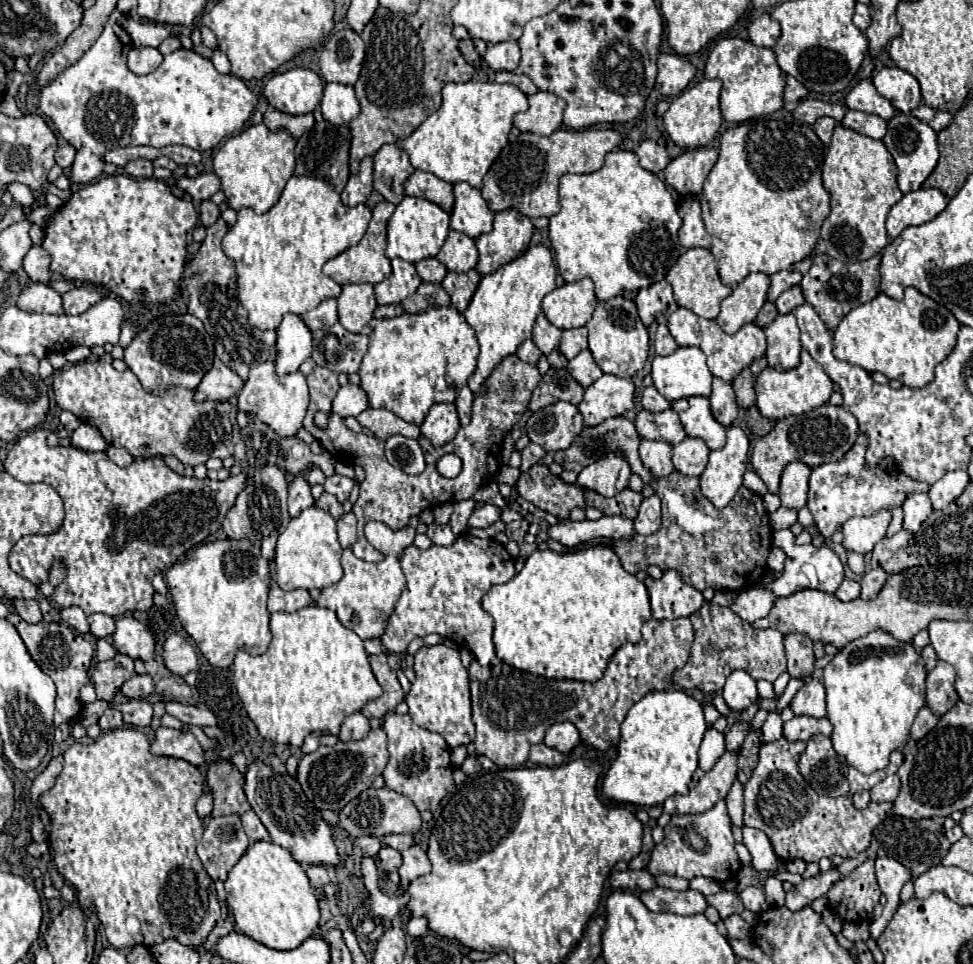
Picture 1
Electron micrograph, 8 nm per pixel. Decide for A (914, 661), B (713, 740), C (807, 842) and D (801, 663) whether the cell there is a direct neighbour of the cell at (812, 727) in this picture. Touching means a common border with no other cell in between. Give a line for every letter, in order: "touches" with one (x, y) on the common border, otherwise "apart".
A: touches (830, 723)
B: apart
C: touches (793, 739)
D: apart

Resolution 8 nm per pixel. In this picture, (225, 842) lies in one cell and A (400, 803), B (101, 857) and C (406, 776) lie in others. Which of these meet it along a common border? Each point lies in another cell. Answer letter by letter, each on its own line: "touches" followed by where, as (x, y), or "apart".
A: apart
B: touches (200, 858)
C: apart

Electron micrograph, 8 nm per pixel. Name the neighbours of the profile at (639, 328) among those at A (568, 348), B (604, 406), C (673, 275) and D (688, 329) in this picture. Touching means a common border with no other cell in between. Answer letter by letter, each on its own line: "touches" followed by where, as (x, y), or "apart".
A: touches (587, 336)
B: touches (617, 375)
C: apart
D: apart

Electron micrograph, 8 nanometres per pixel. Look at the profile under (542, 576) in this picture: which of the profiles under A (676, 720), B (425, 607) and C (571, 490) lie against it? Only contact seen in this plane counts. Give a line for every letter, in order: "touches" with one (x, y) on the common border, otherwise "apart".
A: apart
B: touches (492, 616)
C: apart

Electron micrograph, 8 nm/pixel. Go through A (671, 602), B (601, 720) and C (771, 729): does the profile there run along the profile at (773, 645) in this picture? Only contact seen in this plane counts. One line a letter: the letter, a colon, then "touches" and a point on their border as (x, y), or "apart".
A: touches (697, 609)
B: touches (690, 649)
C: apart

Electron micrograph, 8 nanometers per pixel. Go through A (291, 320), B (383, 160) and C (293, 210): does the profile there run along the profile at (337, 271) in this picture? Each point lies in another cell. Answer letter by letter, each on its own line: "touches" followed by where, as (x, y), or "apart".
A: apart
B: touches (389, 201)
C: touches (343, 251)

